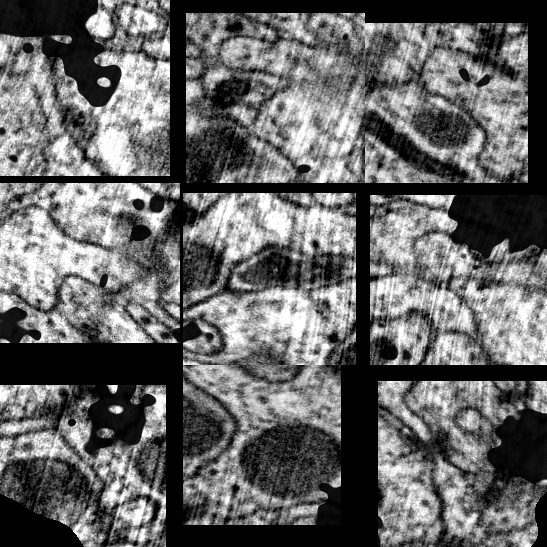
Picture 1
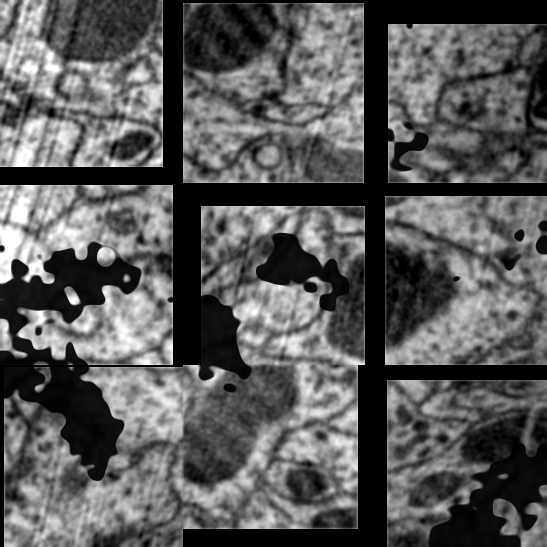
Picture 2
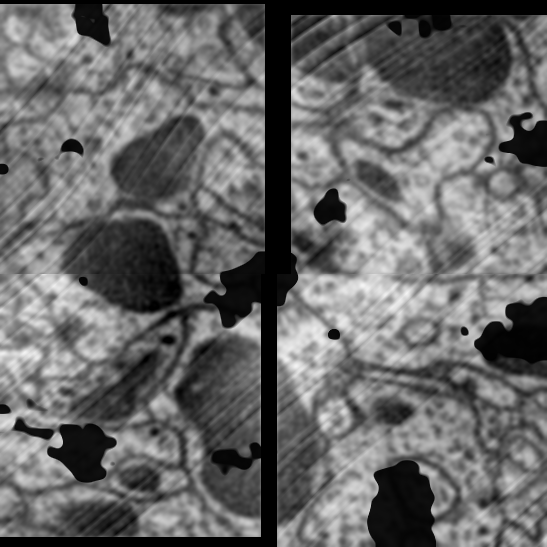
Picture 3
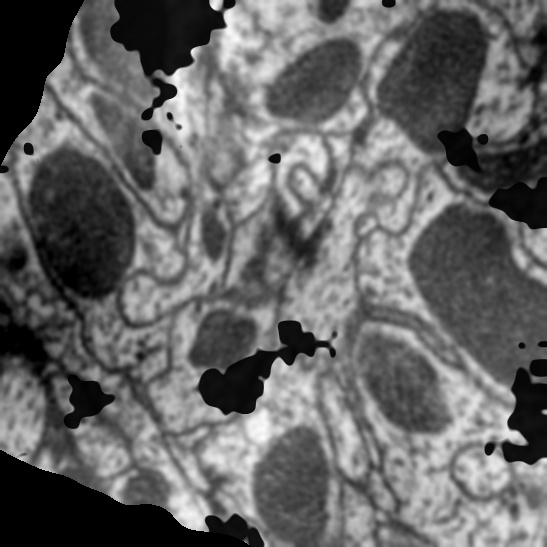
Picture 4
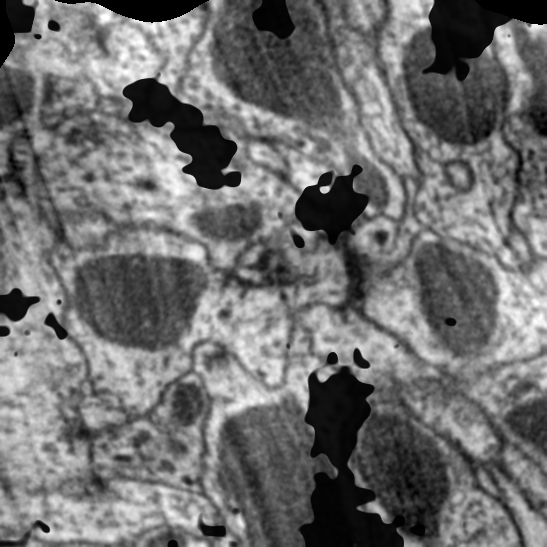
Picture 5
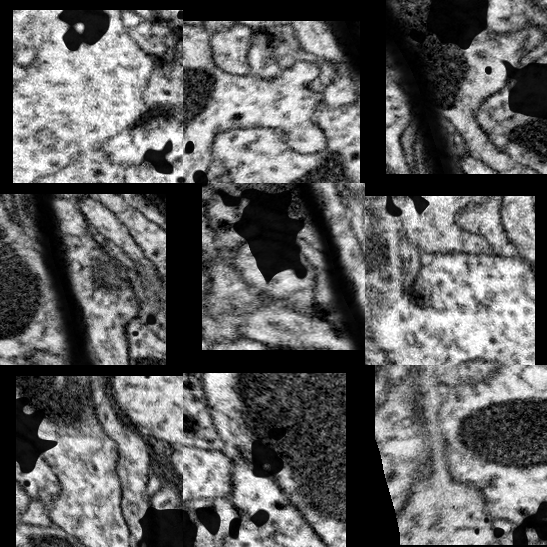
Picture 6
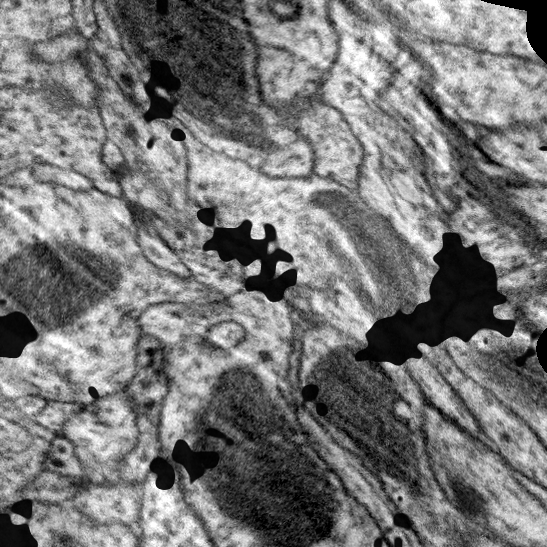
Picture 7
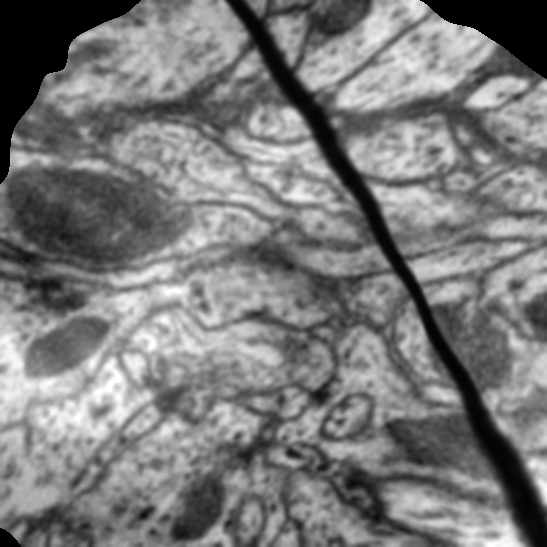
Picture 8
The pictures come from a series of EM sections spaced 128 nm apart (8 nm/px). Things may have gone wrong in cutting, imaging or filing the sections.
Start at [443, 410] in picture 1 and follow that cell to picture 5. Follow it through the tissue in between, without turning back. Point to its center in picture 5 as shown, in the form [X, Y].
[466, 309]

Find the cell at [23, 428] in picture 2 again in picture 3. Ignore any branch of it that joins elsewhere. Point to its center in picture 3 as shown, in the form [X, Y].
[494, 423]

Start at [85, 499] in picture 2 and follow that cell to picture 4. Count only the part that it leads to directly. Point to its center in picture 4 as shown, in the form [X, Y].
[422, 403]

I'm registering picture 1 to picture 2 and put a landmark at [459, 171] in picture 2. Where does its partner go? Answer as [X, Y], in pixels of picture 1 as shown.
[52, 223]

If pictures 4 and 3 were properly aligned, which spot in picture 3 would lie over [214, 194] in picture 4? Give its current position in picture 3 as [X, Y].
[308, 134]

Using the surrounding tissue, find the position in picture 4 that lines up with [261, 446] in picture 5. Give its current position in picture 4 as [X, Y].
[452, 246]

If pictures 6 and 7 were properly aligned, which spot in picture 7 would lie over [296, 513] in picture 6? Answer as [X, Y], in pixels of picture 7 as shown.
[205, 544]

